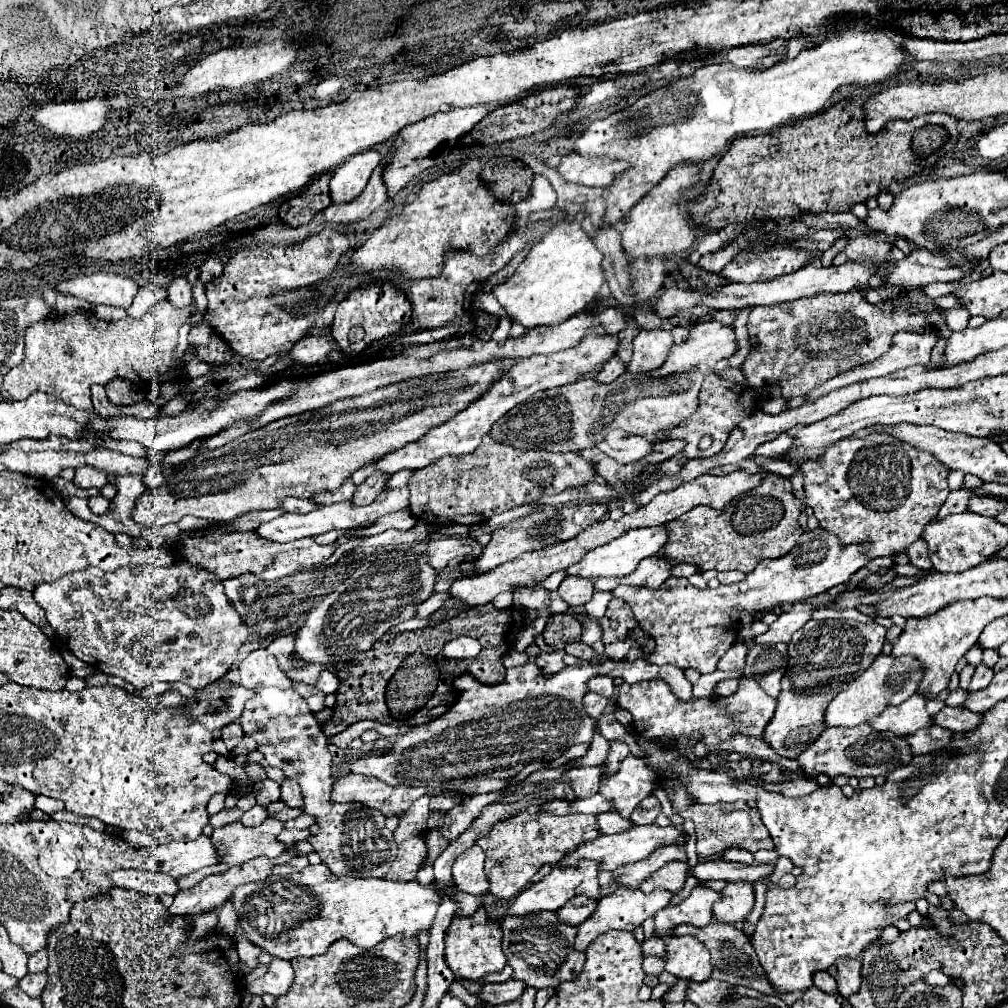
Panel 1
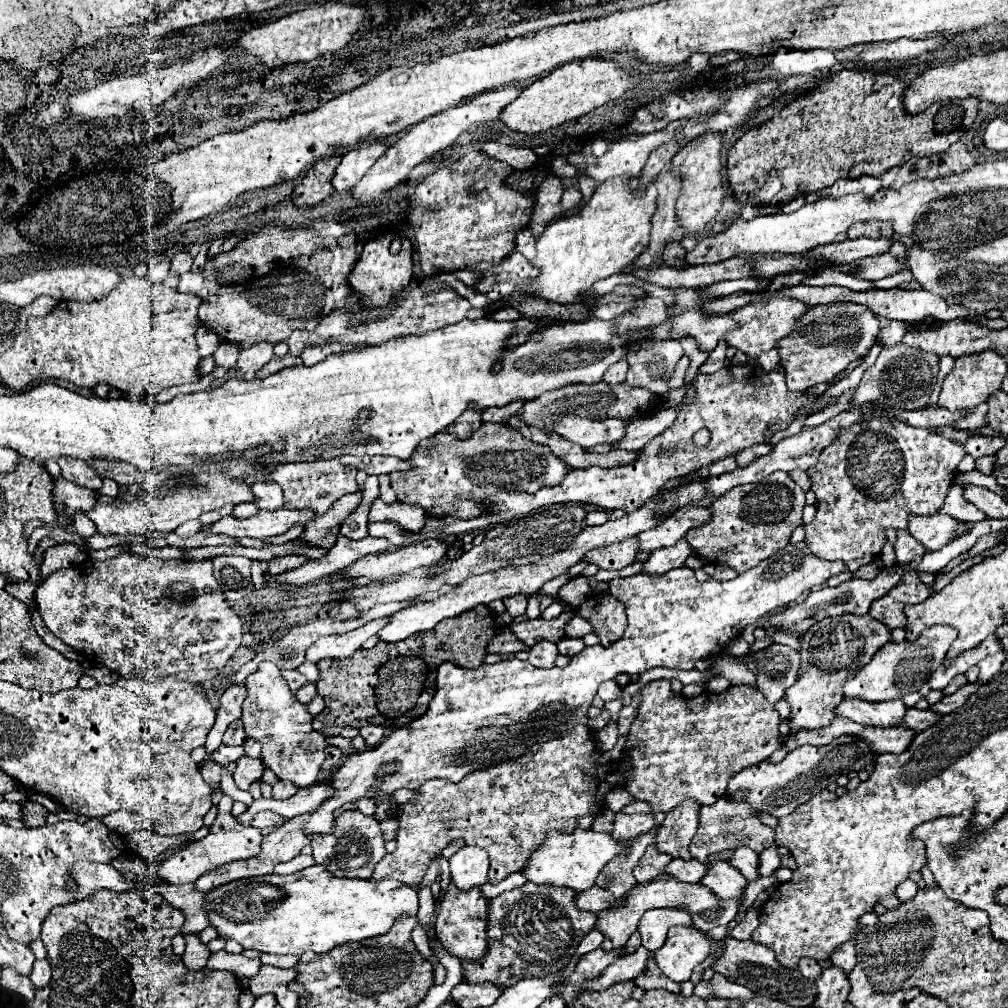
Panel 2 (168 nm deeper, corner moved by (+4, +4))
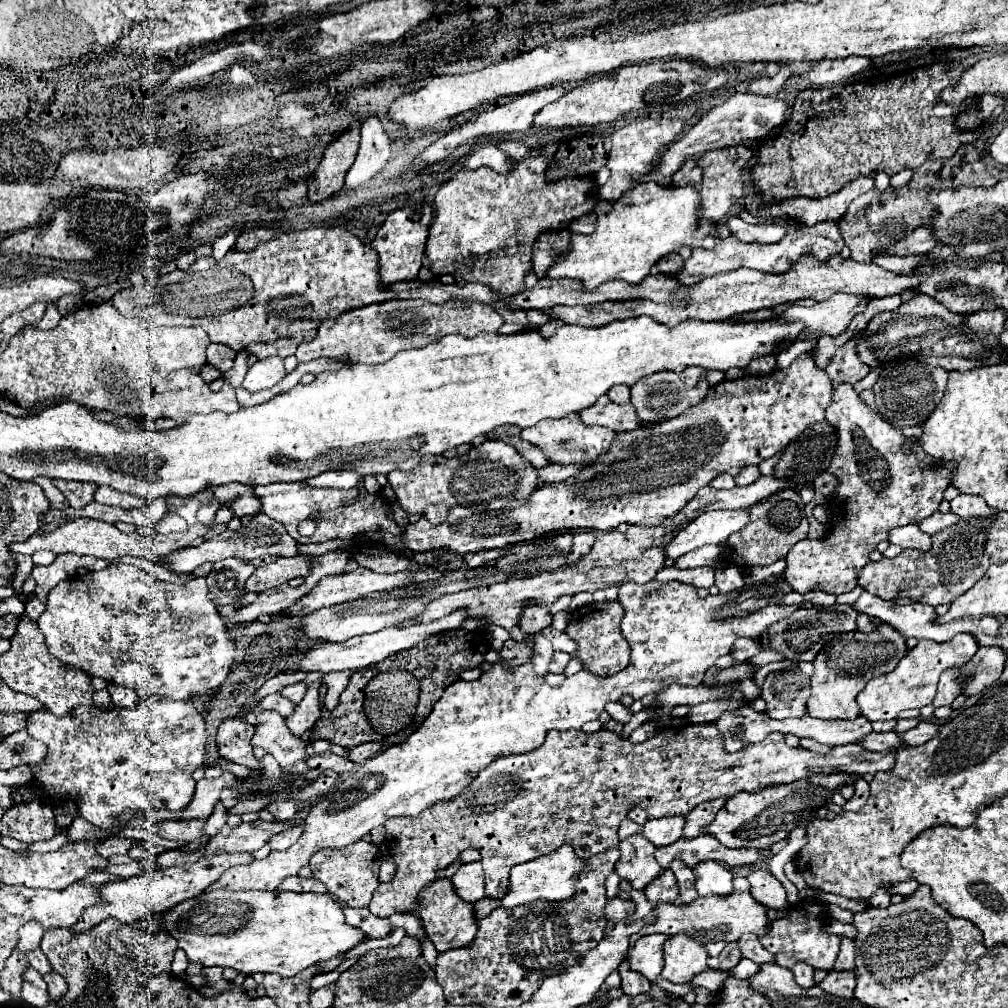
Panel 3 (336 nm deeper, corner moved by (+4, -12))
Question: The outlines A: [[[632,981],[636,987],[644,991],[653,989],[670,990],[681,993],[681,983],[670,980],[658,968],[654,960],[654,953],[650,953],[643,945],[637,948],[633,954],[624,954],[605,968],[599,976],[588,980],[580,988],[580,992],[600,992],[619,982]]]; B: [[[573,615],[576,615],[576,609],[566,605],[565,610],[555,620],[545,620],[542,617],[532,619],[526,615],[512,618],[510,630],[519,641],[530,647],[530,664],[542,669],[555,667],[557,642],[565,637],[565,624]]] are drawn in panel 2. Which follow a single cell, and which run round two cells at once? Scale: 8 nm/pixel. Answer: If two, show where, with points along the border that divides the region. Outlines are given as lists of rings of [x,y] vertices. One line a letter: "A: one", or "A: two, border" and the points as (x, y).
A: two, border (650, 953), (646, 958), (644, 968), (632, 981)
B: two, border (556, 643), (547, 639), (541, 639), (530, 647)

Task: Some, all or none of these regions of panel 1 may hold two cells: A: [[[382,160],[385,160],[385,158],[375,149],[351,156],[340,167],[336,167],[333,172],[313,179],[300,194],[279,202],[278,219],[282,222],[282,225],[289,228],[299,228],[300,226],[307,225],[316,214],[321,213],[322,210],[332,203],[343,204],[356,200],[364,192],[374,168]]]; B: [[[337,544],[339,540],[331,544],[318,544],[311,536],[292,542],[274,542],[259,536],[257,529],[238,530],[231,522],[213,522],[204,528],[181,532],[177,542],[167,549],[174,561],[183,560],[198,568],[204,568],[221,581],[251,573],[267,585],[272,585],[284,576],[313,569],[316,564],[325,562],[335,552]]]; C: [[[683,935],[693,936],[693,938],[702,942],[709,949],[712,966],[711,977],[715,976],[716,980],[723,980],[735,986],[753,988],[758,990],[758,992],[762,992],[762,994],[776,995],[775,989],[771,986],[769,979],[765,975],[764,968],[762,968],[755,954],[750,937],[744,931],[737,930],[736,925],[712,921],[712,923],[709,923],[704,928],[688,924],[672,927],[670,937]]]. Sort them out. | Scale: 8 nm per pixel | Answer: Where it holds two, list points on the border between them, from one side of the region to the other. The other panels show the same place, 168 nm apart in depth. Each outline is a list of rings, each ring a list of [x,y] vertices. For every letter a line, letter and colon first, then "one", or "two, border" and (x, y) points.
A: two, border (332, 172), (329, 180), (329, 195), (332, 202)
B: one
C: one

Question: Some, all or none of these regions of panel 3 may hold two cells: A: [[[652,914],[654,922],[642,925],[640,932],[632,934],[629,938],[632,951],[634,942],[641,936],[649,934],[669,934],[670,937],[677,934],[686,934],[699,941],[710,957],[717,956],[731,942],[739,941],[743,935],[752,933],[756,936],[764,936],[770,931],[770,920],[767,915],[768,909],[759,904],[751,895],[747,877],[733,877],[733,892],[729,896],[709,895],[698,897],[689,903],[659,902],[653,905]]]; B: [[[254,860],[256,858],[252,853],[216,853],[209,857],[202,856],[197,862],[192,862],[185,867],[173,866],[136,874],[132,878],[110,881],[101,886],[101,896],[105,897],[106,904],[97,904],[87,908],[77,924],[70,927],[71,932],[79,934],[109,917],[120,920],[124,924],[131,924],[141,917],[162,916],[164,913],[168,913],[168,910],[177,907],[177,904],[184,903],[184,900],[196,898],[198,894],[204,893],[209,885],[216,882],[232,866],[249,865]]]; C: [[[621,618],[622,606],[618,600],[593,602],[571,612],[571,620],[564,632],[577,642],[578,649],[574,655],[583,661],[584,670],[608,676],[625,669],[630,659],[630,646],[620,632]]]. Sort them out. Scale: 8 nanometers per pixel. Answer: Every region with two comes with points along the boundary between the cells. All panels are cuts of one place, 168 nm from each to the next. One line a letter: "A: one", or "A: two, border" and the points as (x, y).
A: one
B: one
C: one

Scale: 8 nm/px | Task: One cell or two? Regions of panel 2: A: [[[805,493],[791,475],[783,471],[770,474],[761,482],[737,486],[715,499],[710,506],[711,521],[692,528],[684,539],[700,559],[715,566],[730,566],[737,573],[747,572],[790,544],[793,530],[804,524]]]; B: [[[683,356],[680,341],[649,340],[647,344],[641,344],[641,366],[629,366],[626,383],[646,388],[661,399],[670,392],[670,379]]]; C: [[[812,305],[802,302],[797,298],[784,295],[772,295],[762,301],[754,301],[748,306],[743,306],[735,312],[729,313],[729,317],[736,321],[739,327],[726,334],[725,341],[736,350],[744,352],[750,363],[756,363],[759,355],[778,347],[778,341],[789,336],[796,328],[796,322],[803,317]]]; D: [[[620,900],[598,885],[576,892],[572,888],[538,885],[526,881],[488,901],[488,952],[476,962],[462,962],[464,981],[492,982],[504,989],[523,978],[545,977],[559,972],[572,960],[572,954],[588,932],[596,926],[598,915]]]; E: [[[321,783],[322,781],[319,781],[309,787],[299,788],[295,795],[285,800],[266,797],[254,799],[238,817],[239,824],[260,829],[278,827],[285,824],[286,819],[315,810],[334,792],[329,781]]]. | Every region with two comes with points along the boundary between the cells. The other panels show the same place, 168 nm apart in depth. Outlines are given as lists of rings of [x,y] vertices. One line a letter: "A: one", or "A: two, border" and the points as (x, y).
A: one
B: one
C: one
D: two, border (578, 892), (573, 898), (573, 902), (581, 909), (598, 914)
E: two, border (285, 819), (275, 811), (264, 810), (260, 811), (249, 822), (250, 824)

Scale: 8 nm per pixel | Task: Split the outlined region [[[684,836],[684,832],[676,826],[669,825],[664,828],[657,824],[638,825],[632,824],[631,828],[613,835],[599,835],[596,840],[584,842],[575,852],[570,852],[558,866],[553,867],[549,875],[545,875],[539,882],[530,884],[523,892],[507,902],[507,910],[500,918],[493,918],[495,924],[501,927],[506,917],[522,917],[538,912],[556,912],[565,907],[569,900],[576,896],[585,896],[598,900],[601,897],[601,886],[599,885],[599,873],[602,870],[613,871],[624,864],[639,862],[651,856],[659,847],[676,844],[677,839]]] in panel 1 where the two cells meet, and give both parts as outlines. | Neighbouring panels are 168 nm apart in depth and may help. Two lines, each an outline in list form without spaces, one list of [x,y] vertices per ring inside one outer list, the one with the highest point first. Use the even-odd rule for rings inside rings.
[[[655,823],[648,825],[632,824],[631,828],[624,830],[624,832],[613,835],[599,835],[596,840],[584,842],[575,852],[570,852],[565,856],[558,866],[562,866],[563,868],[576,866],[578,860],[590,859],[598,860],[598,863],[601,864],[601,871],[613,871],[618,867],[624,866],[624,864],[645,860],[659,847],[676,844],[680,836],[683,837],[684,832],[678,830],[673,825],[661,828],[661,826],[657,826]]]
[[[582,859],[578,860],[576,866],[563,868],[555,866],[549,875],[545,875],[539,882],[530,884],[523,892],[514,897],[512,901],[507,902],[507,910],[500,915],[500,918],[493,918],[495,924],[501,927],[506,917],[522,917],[538,912],[551,911],[556,912],[559,908],[565,907],[569,900],[576,896],[585,896],[590,899],[598,900],[601,897],[601,886],[599,885],[599,873],[601,864],[598,860]]]

